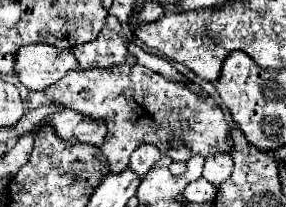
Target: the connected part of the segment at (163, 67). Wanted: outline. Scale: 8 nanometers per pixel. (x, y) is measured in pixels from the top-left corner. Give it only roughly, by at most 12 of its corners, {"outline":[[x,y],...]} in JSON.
{"outline":[[132,40],[132,52],[138,64],[148,66],[168,80],[184,82],[164,58],[148,54]]}

